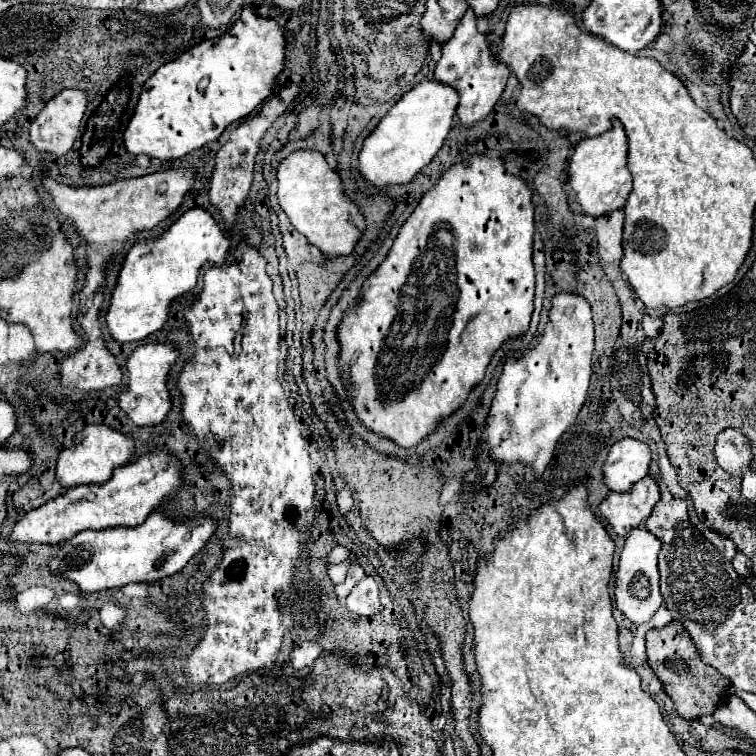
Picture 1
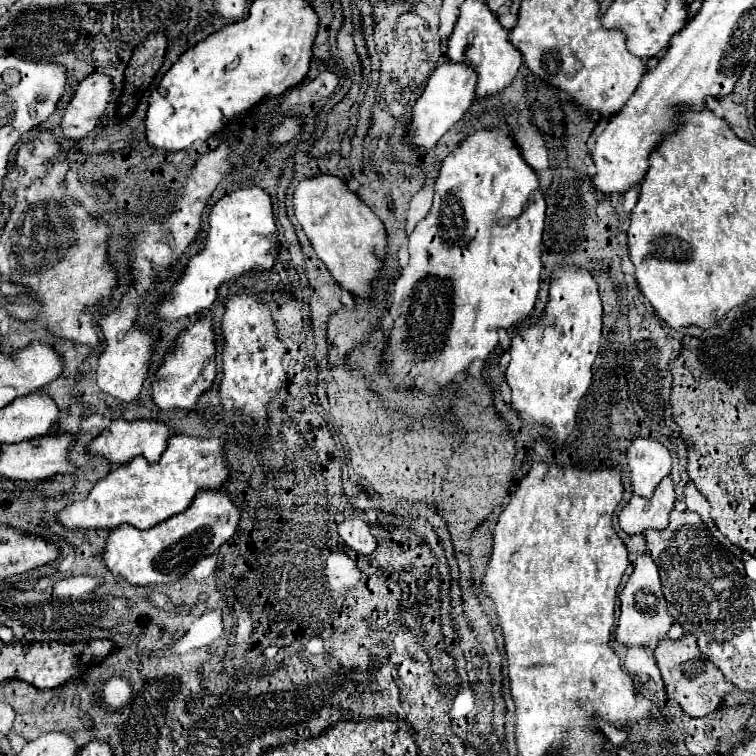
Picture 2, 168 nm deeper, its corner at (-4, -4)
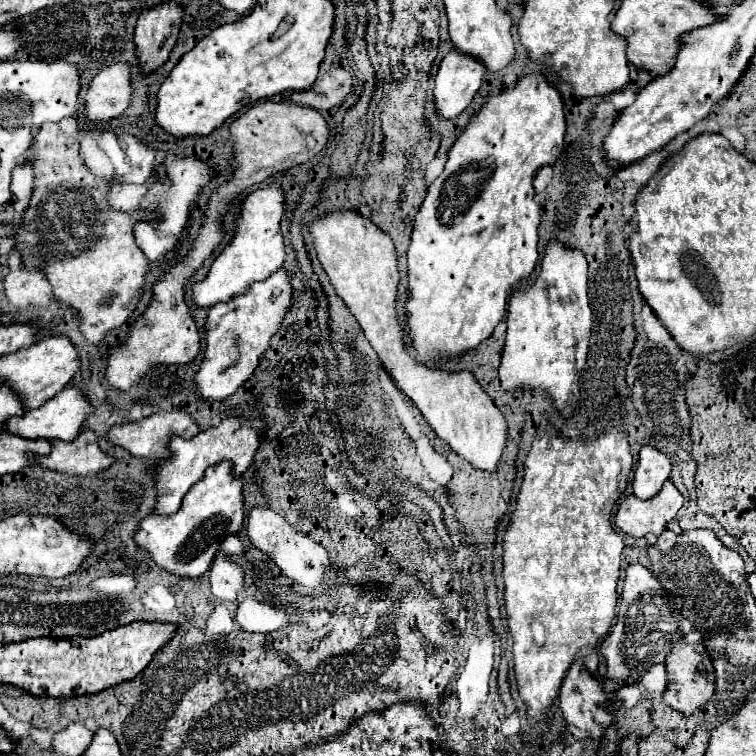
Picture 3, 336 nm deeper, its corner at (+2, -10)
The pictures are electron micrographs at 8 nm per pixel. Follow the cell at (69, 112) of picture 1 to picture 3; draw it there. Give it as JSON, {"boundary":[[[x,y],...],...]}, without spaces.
{"boundary":[[[116,62],[104,68],[98,76],[94,76],[88,92],[86,92],[86,118],[88,126],[96,126],[98,122],[108,122],[120,116],[132,100],[132,82],[130,82],[130,64]]]}

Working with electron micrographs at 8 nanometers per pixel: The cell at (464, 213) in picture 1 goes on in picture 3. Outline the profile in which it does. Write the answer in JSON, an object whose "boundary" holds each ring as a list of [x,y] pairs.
{"boundary":[[[538,70],[522,76],[512,88],[502,88],[498,96],[492,96],[490,100],[486,100],[480,110],[474,114],[474,118],[470,120],[470,124],[464,128],[464,132],[458,136],[458,140],[454,142],[452,150],[450,150],[450,158],[446,162],[444,172],[428,186],[428,194],[416,214],[414,220],[414,232],[412,232],[412,244],[408,248],[408,292],[410,292],[410,300],[406,304],[408,310],[408,326],[410,326],[410,336],[414,340],[414,348],[418,352],[420,362],[426,362],[428,366],[438,366],[440,358],[446,356],[458,356],[466,350],[476,348],[482,340],[486,340],[492,330],[496,328],[496,324],[500,322],[504,308],[506,308],[506,300],[508,300],[508,290],[514,290],[514,284],[520,284],[524,280],[530,278],[530,274],[534,272],[534,266],[538,262],[538,224],[540,224],[540,206],[534,202],[534,188],[532,188],[532,180],[536,176],[536,172],[546,166],[546,164],[554,164],[562,152],[562,144],[564,144],[564,132],[566,132],[566,118],[564,118],[564,100],[562,94],[546,80],[546,76]]]}

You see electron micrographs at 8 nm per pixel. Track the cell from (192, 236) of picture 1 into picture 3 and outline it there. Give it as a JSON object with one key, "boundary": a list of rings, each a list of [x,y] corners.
{"boundary":[[[278,186],[258,188],[250,192],[242,204],[242,214],[238,220],[238,232],[234,240],[224,248],[224,252],[214,260],[208,276],[202,282],[194,282],[194,302],[196,306],[210,308],[218,302],[230,300],[234,294],[244,292],[252,282],[266,280],[284,264],[284,236],[280,222],[284,218],[284,192]]]}

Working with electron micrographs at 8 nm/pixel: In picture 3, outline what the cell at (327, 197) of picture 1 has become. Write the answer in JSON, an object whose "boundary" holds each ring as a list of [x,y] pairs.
{"boundary":[[[332,212],[326,218],[314,222],[310,226],[312,236],[314,236],[314,246],[318,252],[318,260],[326,274],[330,276],[330,282],[334,284],[338,296],[346,302],[350,312],[356,316],[360,322],[364,336],[372,344],[374,352],[378,354],[382,366],[390,374],[396,386],[416,404],[416,408],[422,412],[426,422],[432,426],[432,430],[450,444],[450,448],[466,458],[474,468],[486,470],[486,472],[496,472],[500,456],[506,446],[506,420],[498,408],[494,408],[492,398],[480,388],[478,380],[472,376],[472,372],[462,370],[462,372],[448,372],[442,368],[430,368],[422,362],[418,362],[410,352],[406,350],[406,342],[402,340],[402,326],[398,322],[398,312],[396,312],[396,290],[400,282],[398,266],[396,266],[396,250],[388,234],[384,234],[372,220],[356,214],[356,212]]]}

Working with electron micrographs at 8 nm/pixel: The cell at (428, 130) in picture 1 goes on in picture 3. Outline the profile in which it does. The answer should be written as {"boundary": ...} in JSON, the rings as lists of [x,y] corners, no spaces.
{"boundary":[[[450,50],[438,68],[434,98],[444,120],[456,118],[476,96],[486,68],[484,64],[460,50]]]}

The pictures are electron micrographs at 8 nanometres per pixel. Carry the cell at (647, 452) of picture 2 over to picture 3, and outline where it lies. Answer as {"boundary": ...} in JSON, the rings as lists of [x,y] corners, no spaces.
{"boundary":[[[642,446],[638,456],[638,468],[634,472],[632,490],[634,496],[648,500],[656,496],[670,476],[670,460],[652,446]]]}

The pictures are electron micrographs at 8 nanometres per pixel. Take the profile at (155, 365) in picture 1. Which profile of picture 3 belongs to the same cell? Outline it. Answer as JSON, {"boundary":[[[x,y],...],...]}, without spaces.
{"boundary":[[[280,268],[276,274],[272,274],[270,278],[266,278],[264,282],[254,282],[250,284],[250,288],[242,294],[232,296],[232,300],[228,302],[220,302],[214,304],[208,312],[206,318],[206,350],[204,350],[204,360],[200,370],[196,372],[196,384],[202,392],[204,398],[212,398],[212,400],[224,400],[230,394],[234,394],[256,370],[260,356],[266,352],[266,348],[270,346],[270,338],[280,330],[286,312],[292,308],[294,298],[292,298],[292,284],[290,284],[290,276],[284,268]]]}

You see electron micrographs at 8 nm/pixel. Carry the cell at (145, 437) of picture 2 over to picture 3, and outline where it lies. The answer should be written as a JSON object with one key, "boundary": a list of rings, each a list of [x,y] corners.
{"boundary":[[[182,408],[182,410],[172,410],[172,412],[156,412],[148,418],[142,418],[138,422],[130,422],[130,424],[122,424],[122,426],[114,426],[108,434],[112,444],[118,444],[122,448],[126,448],[132,456],[136,458],[144,458],[144,460],[164,460],[170,458],[170,450],[168,450],[168,442],[174,436],[182,436],[182,438],[192,438],[200,432],[198,424],[192,420],[192,416]]]}

